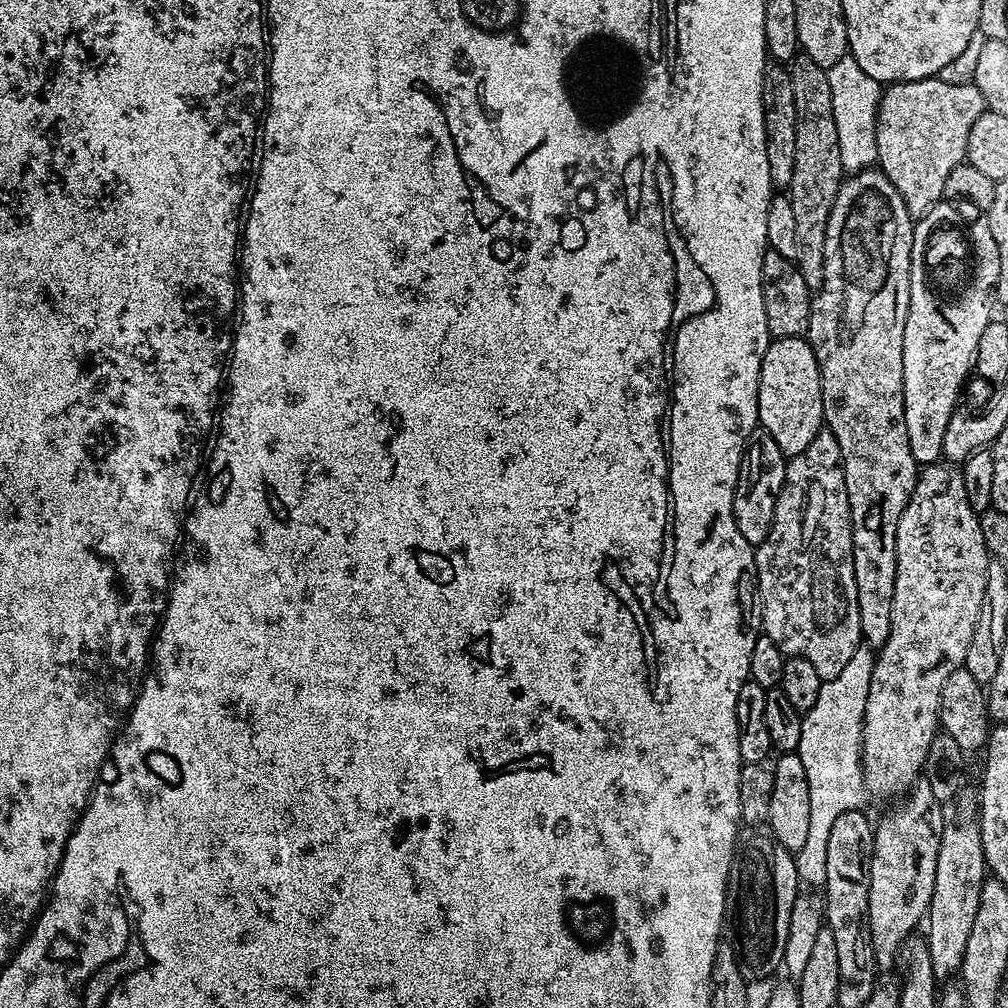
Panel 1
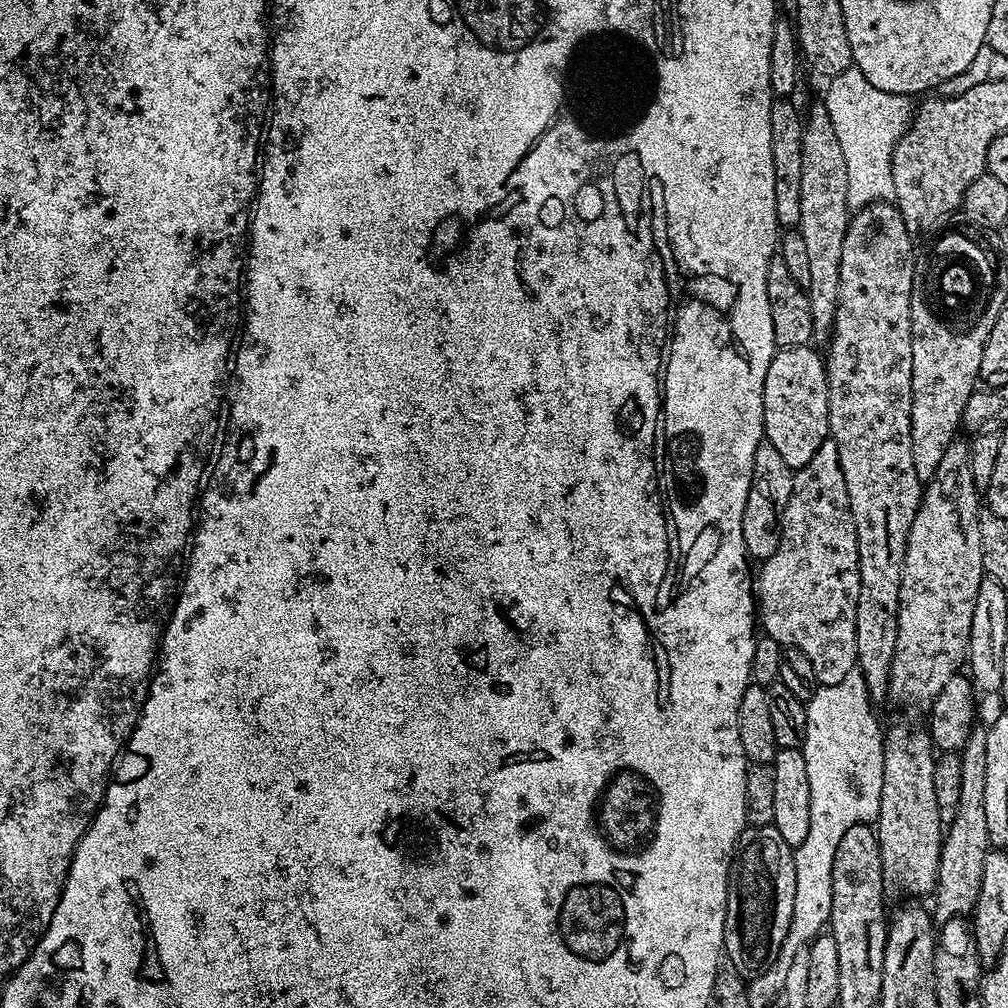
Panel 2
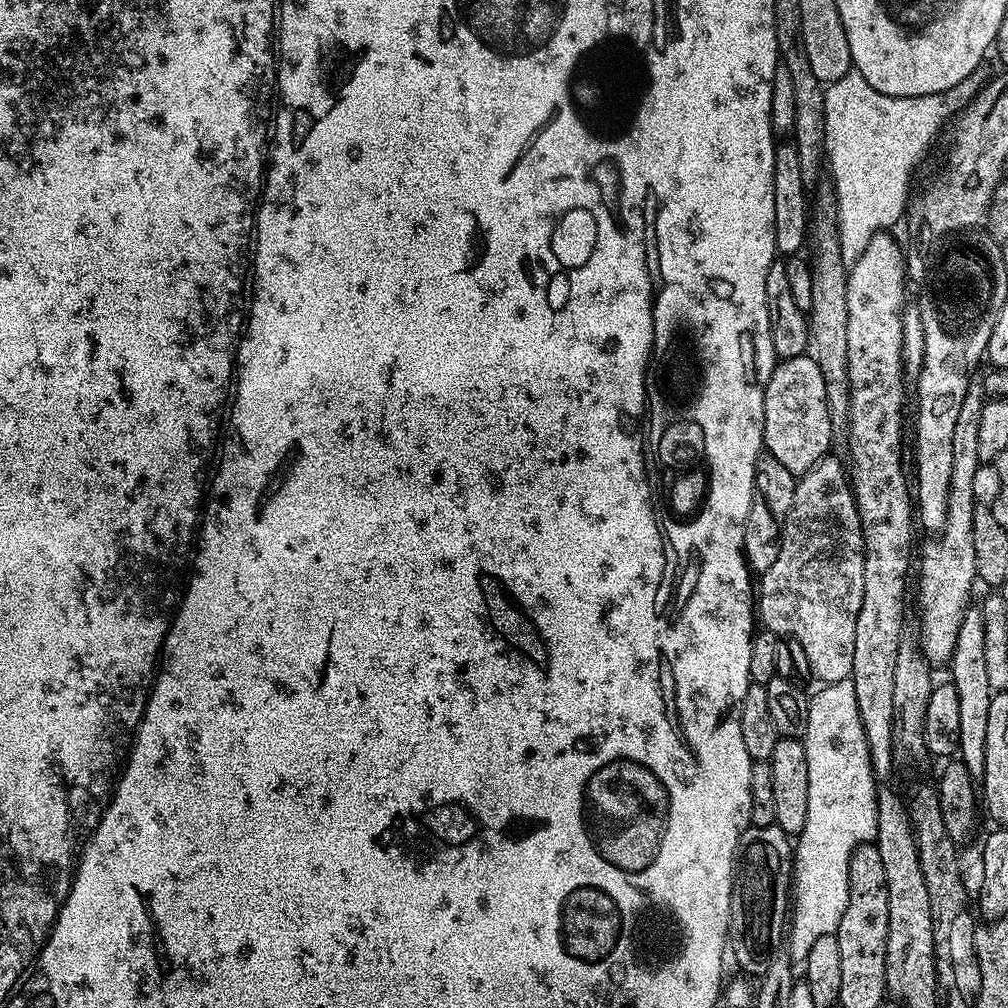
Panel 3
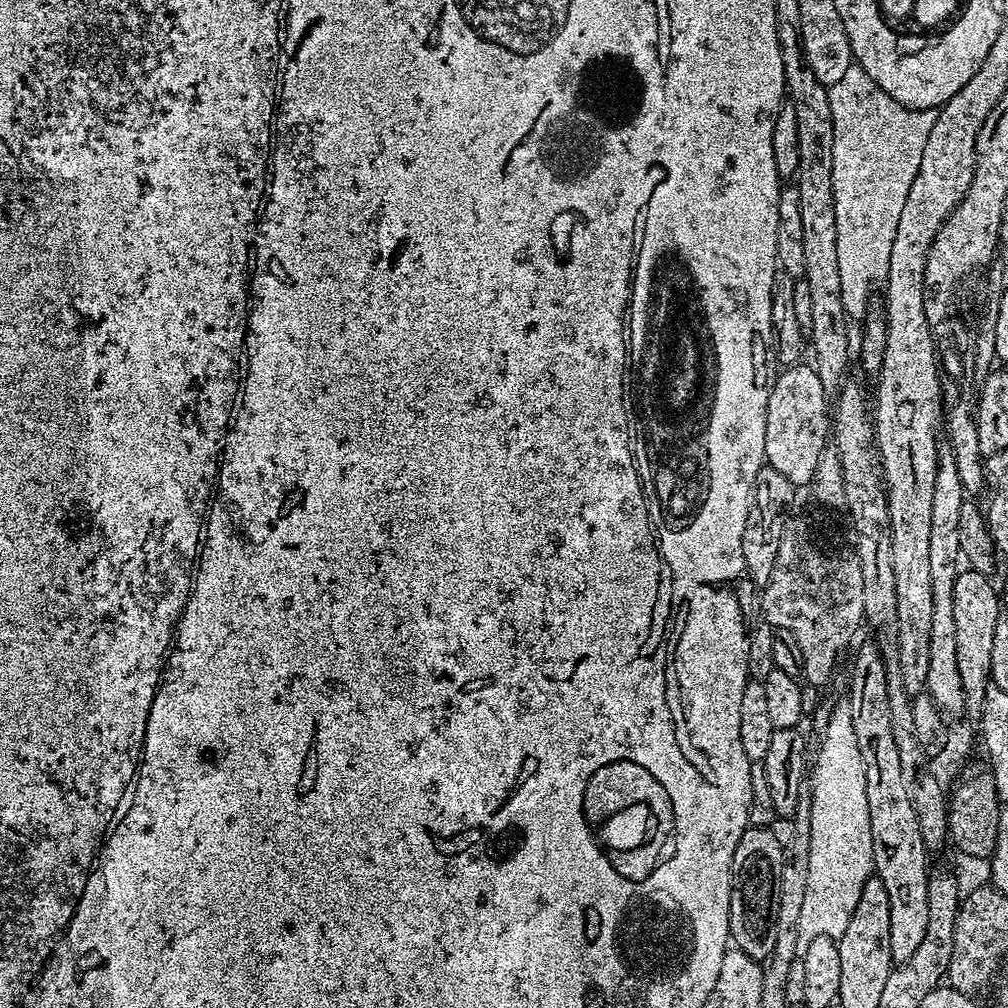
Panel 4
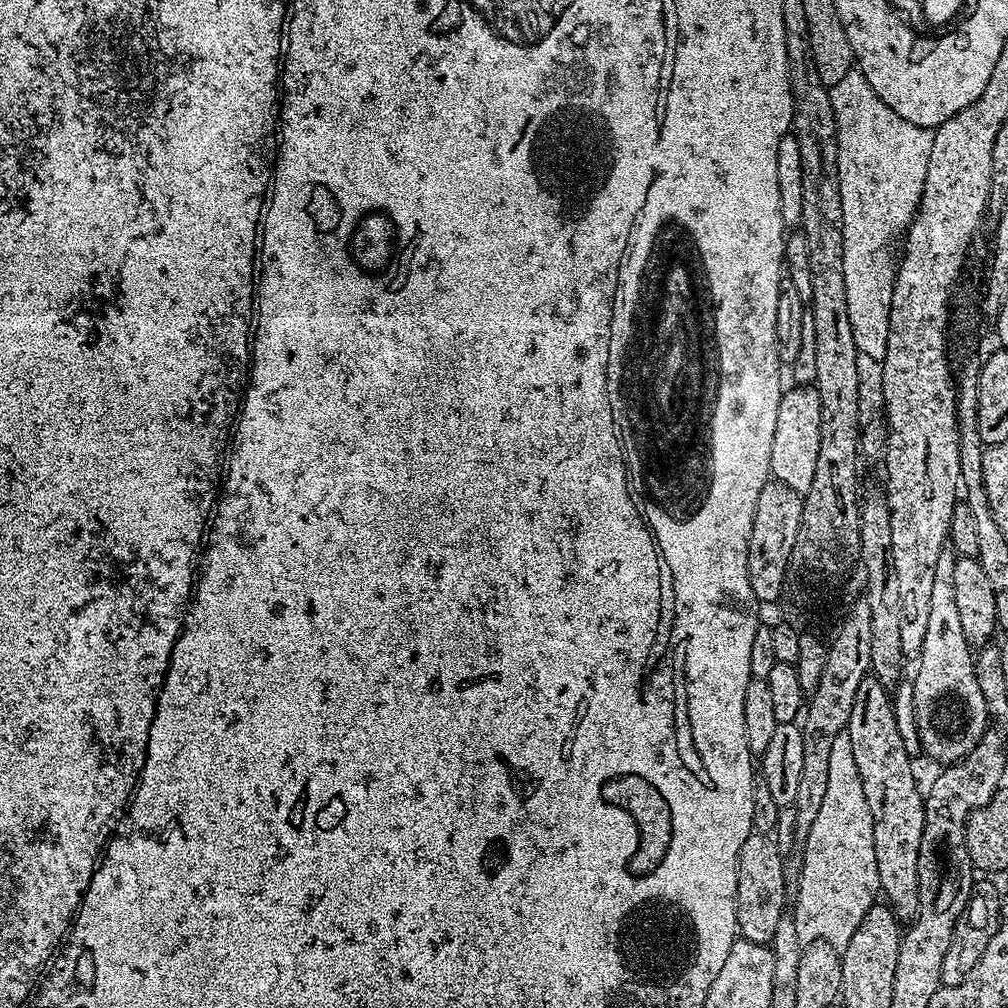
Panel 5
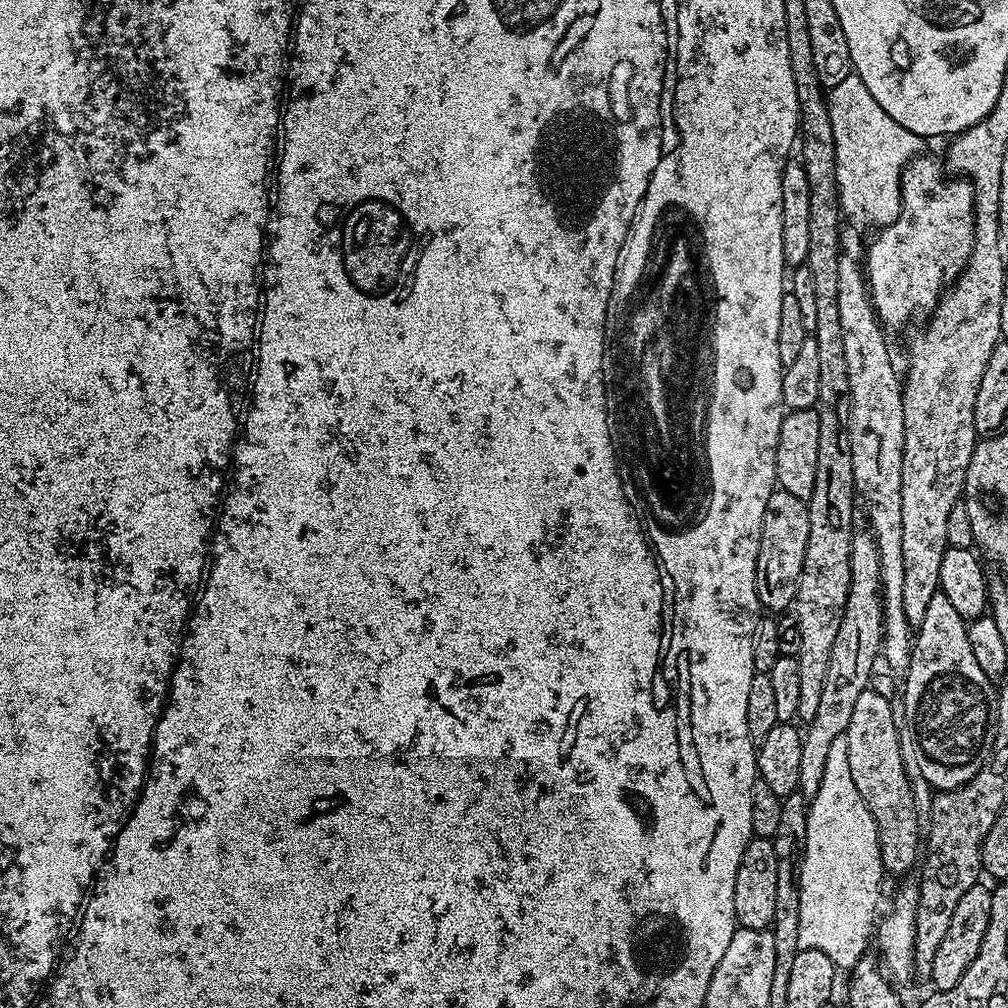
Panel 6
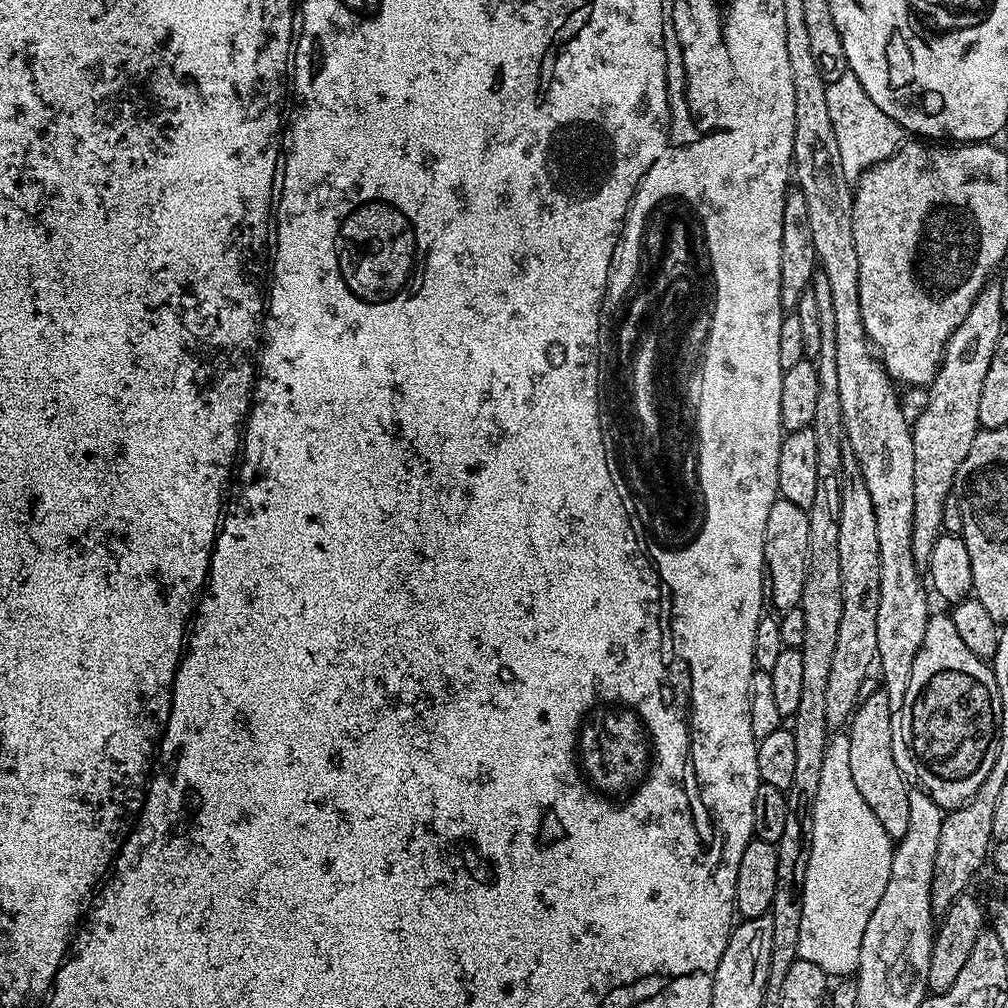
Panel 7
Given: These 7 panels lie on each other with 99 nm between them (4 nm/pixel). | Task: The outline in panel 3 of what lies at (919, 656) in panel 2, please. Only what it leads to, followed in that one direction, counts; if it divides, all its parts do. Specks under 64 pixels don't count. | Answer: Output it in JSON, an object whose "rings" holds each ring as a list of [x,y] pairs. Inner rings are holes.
{"rings":[[[976,378],[969,383],[966,390],[966,398],[962,402],[962,411],[958,414],[958,423],[954,426],[954,474],[951,475],[950,482],[950,498],[948,499],[948,517],[946,518],[946,527],[944,531],[939,533],[937,544],[928,544],[924,548],[924,557],[919,557],[918,566],[920,562],[920,625],[918,625],[918,631],[920,633],[920,647],[924,649],[924,657],[928,660],[928,663],[933,666],[939,666],[939,664],[947,665],[951,661],[954,654],[954,642],[958,642],[958,629],[962,626],[962,618],[967,614],[970,607],[970,601],[968,599],[972,596],[972,583],[977,583],[978,577],[976,575],[976,559],[974,558],[974,538],[972,537],[972,527],[974,526],[974,510],[978,507],[978,500],[975,500],[972,495],[976,492],[976,471],[982,468],[982,462],[978,458],[978,425],[982,419],[982,410],[986,403],[986,393],[984,391],[983,379]]]}

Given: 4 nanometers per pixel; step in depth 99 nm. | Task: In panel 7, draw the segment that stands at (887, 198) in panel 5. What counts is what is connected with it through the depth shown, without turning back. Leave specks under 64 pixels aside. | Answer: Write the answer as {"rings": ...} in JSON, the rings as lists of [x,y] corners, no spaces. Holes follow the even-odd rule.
{"rings":[[[853,72],[842,74],[842,78],[827,81],[826,106],[830,109],[830,123],[838,138],[838,151],[842,154],[842,170],[850,182],[860,179],[860,175],[874,164],[881,164],[898,151],[906,133],[890,114],[878,110],[870,102],[870,94],[862,90],[862,82]]]}

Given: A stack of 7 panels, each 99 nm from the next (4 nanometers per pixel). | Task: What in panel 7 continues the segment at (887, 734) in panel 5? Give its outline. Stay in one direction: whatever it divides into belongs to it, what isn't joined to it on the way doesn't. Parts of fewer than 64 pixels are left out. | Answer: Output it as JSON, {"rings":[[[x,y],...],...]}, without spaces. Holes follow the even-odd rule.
{"rings":[[[878,690],[856,705],[847,734],[850,738],[850,775],[854,778],[854,786],[858,786],[858,794],[866,798],[866,806],[874,810],[874,818],[882,822],[882,830],[886,830],[893,841],[898,841],[910,827],[910,794],[909,781],[904,780],[899,766],[896,765],[892,729],[894,732],[894,723],[890,718],[890,701],[883,690]]]}

